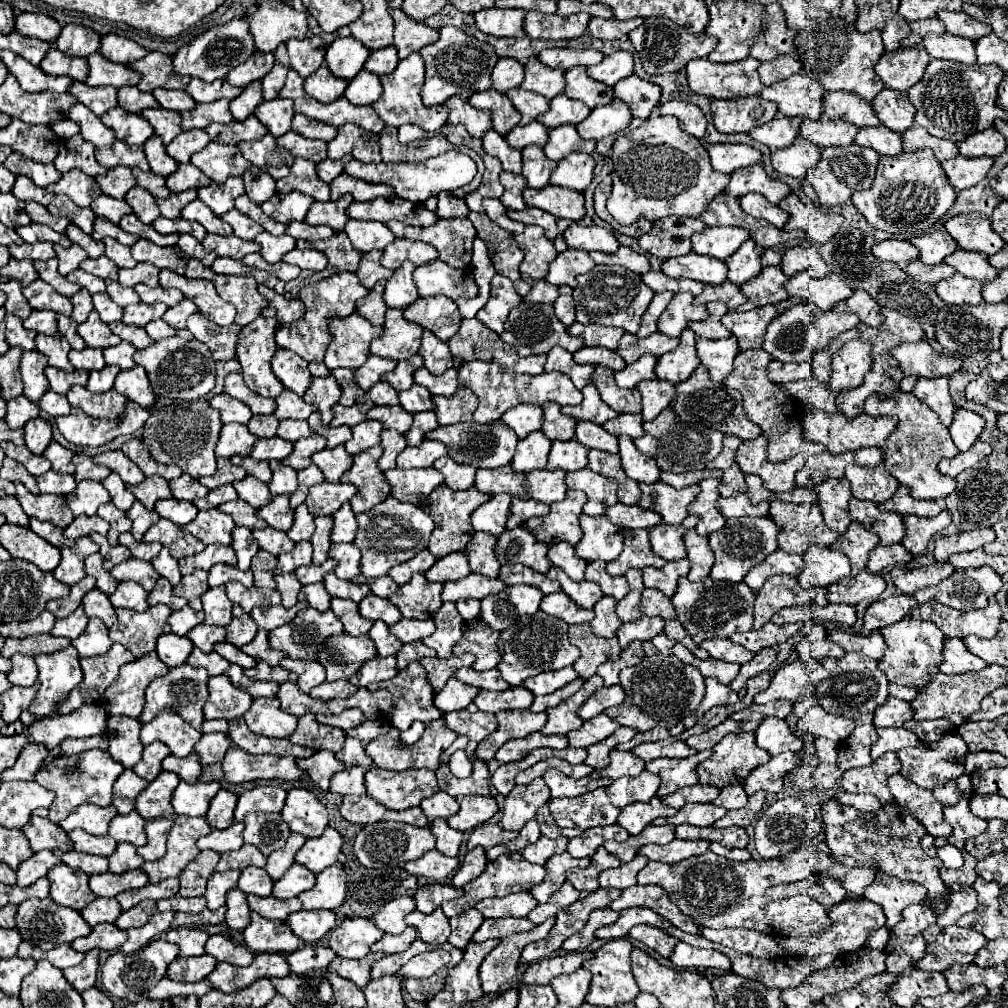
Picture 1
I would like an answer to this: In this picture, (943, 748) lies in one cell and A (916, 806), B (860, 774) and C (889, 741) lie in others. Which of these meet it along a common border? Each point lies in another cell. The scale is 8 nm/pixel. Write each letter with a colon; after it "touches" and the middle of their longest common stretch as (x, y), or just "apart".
A: touches (913, 782)
B: touches (899, 761)
C: touches (908, 746)

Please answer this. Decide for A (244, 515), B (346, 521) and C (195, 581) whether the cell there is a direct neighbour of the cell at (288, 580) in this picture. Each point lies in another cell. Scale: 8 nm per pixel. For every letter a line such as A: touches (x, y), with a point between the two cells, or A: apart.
A: apart
B: apart
C: apart

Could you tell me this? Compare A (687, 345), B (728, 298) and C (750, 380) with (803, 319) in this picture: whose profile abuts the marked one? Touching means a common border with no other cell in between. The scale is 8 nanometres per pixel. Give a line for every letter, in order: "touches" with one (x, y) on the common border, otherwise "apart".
A: apart
B: apart
C: touches (768, 352)

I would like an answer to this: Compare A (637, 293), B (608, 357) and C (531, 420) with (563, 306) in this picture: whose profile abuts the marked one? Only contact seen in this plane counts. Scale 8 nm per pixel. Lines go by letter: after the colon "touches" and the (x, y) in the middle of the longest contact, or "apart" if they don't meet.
A: touches (574, 304)
B: apart
C: apart

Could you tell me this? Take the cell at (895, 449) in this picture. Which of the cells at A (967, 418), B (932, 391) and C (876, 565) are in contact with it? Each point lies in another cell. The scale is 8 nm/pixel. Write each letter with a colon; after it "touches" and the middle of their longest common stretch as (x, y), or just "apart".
A: touches (952, 441)
B: touches (930, 409)
C: apart

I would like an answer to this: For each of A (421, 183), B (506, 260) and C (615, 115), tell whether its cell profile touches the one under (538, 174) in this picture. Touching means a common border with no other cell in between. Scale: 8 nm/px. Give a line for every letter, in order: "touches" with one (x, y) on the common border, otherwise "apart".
A: apart
B: apart
C: apart

